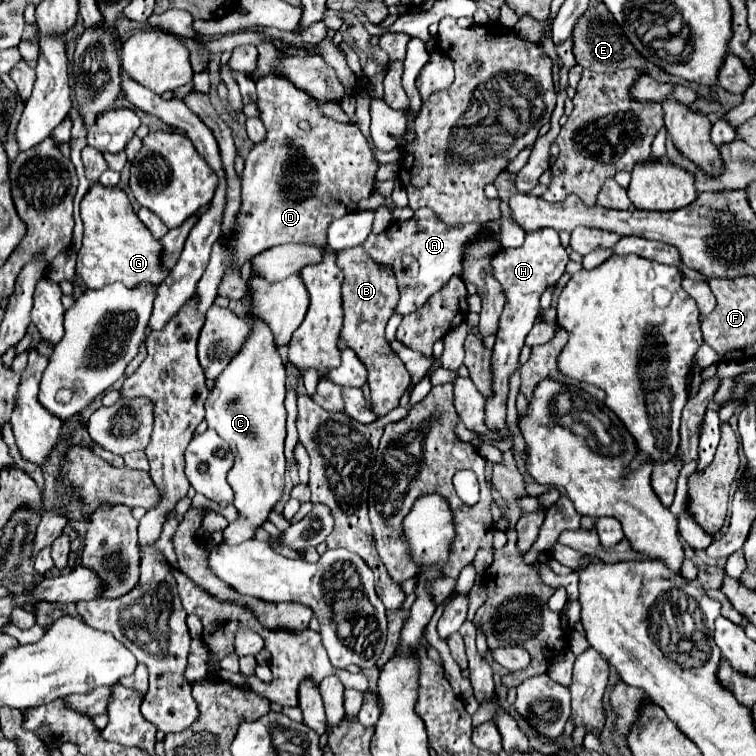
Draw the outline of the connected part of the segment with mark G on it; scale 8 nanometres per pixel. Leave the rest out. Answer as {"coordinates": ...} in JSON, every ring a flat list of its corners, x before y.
{"coordinates":[[93,184,81,202,81,218,85,224,85,236,77,254,77,274,83,278,87,288,103,288,113,282,121,282,127,288,137,288,139,284,159,286,165,280,169,270,159,262,163,246,137,218,121,188,103,188,101,184]]}

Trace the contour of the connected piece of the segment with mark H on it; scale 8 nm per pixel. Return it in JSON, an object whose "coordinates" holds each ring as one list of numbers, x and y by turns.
{"coordinates":[[543,228,539,232,527,234,525,244,521,248,501,248,491,260,491,270,495,272,493,276,495,276,495,280,499,280,499,284,507,296,507,302,505,302,505,310,501,314,497,342,493,346,493,354,491,354,493,386,491,386,491,396,487,398,487,406,485,406,485,426,503,440,513,440,513,432,509,430,509,426,505,422,509,378,519,368,521,348,523,348,525,338,527,338,529,330,533,328,537,312,539,312,539,298,549,286,553,286,561,278,567,262,569,262,569,256,559,242,559,234,551,228]]}

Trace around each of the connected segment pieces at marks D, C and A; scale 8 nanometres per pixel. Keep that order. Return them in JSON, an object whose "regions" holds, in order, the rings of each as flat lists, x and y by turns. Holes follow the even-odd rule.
{"regions":[[[265,74,257,80,257,94,259,94,259,112,261,120,267,128,267,140,257,144,251,154,245,160,243,170,243,206,237,216,237,230,235,240,231,240,231,252,225,252,223,244,215,242,211,250,211,260,207,270,203,272,203,278,197,284,197,296,199,296,199,312,207,312,207,308,213,306,213,300,217,296,217,286,223,276,223,268,227,268,227,260,233,264,243,266,243,262,249,256,257,256,265,252,267,248,287,244,287,242,301,242,301,244,327,244,327,226,357,210,357,202,361,198,367,198,375,188,375,174,379,164,373,160,373,152,363,136,363,132,351,124,339,124,325,116,319,108,319,102,297,88,291,80,279,74],[307,120,309,130,301,130,299,122]],[[251,268,251,276,247,280,245,296,241,298,245,310,245,318,249,324,249,334,239,352,231,358,227,368,217,378,209,398,205,402,205,420,209,428,215,430,229,446,235,457,235,463,227,474,227,481,235,490,233,506,239,516,223,530,223,541,227,544,241,544,255,536,255,530,267,522,269,512,281,500,285,490,285,364,275,346,273,332,267,324,251,314,251,286,249,282,259,274]],[[421,208,419,212,413,214,411,220,393,222,385,232,369,234,363,246,377,264,393,268,399,288,399,302,395,306,395,312,405,316,419,310,431,294,435,294,449,282,451,276,463,278,463,260,465,260,463,252,469,242,481,236,491,236,493,240,499,242,499,232,501,232,501,218,485,224,447,226,437,218,437,214,431,208]]]}

